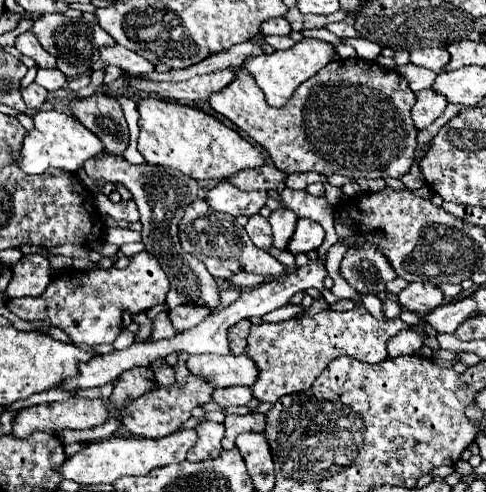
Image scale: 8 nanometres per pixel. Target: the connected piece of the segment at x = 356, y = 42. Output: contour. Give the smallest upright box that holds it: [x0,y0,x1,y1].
[344,38,383,60]

